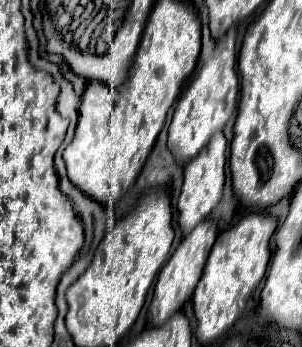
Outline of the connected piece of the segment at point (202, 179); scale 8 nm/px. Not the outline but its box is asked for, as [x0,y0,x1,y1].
[178,132,226,236]

